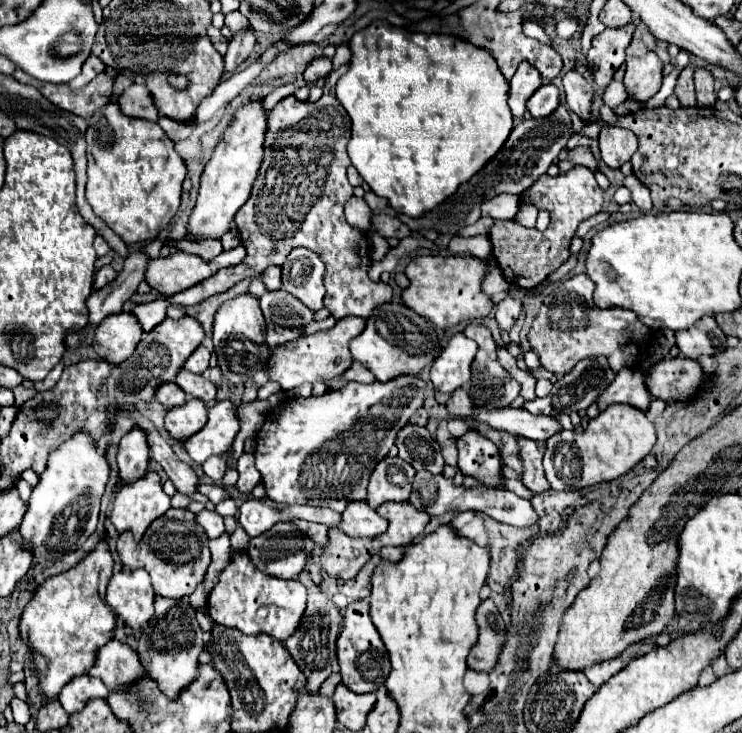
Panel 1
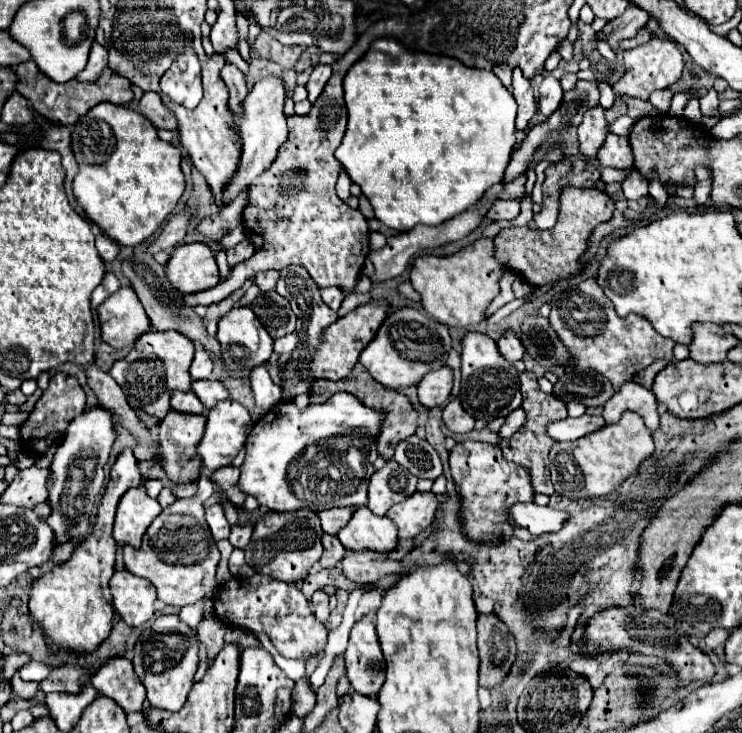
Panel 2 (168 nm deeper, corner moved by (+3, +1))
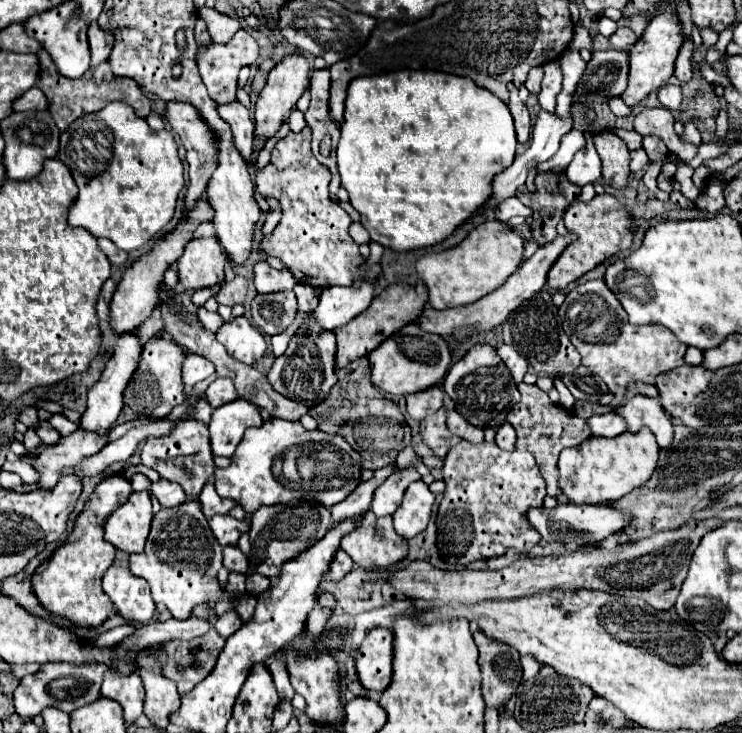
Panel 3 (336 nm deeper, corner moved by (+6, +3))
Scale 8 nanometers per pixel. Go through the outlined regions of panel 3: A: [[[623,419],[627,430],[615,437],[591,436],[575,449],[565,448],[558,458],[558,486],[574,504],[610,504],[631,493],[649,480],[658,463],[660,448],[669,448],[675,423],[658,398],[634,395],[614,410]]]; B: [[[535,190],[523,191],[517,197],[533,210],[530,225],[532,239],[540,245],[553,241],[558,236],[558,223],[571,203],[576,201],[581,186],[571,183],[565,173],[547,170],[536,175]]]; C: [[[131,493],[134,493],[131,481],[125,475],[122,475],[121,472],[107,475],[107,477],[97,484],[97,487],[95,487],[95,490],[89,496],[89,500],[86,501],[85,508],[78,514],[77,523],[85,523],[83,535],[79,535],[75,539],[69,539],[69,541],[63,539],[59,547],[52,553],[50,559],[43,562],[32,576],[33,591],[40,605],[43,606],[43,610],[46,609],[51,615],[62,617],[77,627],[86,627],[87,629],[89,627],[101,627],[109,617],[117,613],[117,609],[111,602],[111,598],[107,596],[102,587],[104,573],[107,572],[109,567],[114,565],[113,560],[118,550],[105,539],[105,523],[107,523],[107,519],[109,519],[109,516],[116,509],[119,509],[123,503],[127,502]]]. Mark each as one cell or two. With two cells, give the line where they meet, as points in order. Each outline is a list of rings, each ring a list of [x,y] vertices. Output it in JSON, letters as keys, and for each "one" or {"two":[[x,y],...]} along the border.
{"A":{"two":[[628,430],[636,431],[641,426],[645,426],[655,438],[659,448]]},"B":"one","C":"one"}

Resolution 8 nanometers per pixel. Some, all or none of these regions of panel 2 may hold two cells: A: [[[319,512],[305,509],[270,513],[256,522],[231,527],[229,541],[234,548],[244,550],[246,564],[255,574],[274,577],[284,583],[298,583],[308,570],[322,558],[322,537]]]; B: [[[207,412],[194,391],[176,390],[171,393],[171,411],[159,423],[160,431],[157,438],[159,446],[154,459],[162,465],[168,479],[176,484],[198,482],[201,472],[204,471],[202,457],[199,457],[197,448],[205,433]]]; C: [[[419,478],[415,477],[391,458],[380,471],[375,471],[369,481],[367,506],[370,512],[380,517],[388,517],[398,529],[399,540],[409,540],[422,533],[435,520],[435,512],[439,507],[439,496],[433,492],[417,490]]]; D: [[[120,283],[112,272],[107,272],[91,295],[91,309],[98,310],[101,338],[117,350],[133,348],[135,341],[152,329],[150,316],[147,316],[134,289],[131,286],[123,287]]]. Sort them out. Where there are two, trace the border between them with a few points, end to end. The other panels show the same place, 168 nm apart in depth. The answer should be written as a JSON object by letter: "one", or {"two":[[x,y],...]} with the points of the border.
{"A":{"two":[[252,523],[252,532],[244,550]]},"B":{"two":[[171,410],[188,413],[205,415]]},"C":{"two":[[416,489],[413,493],[394,504],[385,515]]},"D":{"two":[[120,285],[108,296],[97,309]]}}

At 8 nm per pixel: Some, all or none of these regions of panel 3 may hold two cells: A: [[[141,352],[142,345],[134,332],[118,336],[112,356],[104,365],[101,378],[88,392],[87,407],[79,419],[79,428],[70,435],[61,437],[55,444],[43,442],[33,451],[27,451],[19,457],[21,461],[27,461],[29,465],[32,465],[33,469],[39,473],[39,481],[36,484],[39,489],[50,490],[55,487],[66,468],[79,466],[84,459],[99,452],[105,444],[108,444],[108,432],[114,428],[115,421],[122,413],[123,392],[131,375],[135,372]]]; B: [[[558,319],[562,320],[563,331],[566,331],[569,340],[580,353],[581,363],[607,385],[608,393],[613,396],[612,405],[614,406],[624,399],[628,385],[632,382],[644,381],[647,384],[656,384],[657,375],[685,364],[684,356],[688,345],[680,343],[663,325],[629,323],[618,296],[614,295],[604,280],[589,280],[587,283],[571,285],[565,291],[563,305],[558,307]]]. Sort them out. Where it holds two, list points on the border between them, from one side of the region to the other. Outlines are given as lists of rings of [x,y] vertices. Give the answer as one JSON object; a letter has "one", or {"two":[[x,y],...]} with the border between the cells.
{"A":{"two":[[79,429],[98,434],[107,434]]},"B":"one"}

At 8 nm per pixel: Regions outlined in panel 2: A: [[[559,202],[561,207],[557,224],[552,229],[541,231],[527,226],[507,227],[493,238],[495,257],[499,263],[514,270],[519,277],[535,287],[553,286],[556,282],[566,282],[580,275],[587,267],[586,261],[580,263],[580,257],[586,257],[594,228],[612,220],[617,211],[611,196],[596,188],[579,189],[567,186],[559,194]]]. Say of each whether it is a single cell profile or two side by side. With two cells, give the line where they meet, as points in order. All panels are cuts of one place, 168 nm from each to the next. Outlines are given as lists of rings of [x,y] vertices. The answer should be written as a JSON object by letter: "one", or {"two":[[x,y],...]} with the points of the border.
{"A":"one"}

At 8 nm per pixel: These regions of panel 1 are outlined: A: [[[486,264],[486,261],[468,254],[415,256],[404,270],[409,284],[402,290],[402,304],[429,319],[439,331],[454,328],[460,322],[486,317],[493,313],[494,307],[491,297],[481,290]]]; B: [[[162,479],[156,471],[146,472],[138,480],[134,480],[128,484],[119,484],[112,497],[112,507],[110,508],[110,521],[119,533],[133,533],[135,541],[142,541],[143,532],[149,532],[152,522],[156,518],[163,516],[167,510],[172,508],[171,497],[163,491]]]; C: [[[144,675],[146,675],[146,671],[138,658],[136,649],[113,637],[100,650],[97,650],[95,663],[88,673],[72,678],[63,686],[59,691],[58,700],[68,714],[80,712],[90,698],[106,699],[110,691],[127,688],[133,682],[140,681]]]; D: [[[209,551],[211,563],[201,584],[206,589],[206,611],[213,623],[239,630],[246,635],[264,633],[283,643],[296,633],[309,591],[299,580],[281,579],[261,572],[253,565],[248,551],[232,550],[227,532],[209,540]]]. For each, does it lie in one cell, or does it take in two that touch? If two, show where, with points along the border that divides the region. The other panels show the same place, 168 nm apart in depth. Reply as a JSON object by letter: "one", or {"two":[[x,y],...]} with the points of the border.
{"A":"one","B":"one","C":{"two":[[87,673],[97,677],[109,691]]},"D":{"two":[[232,550],[229,553],[228,562],[220,571],[216,583],[207,594]]}}

